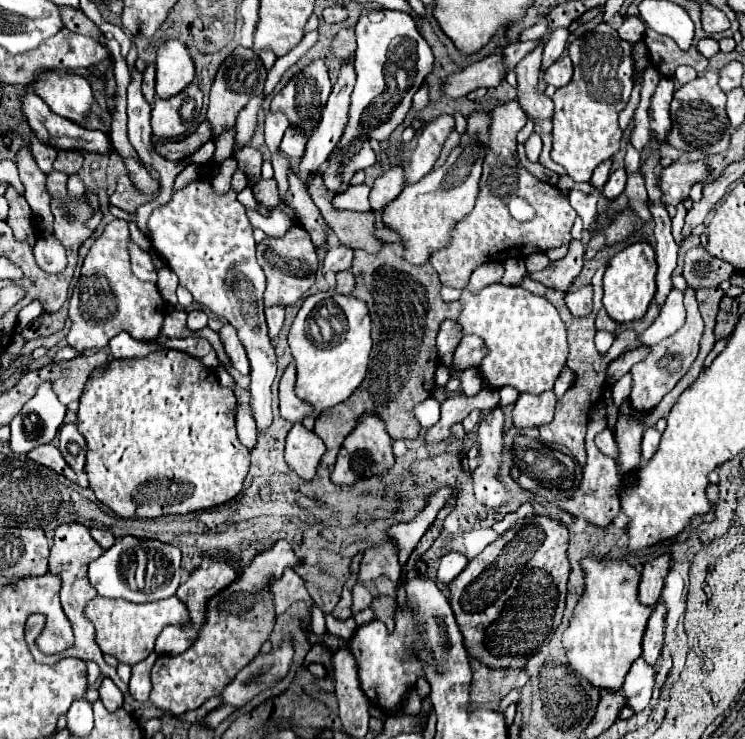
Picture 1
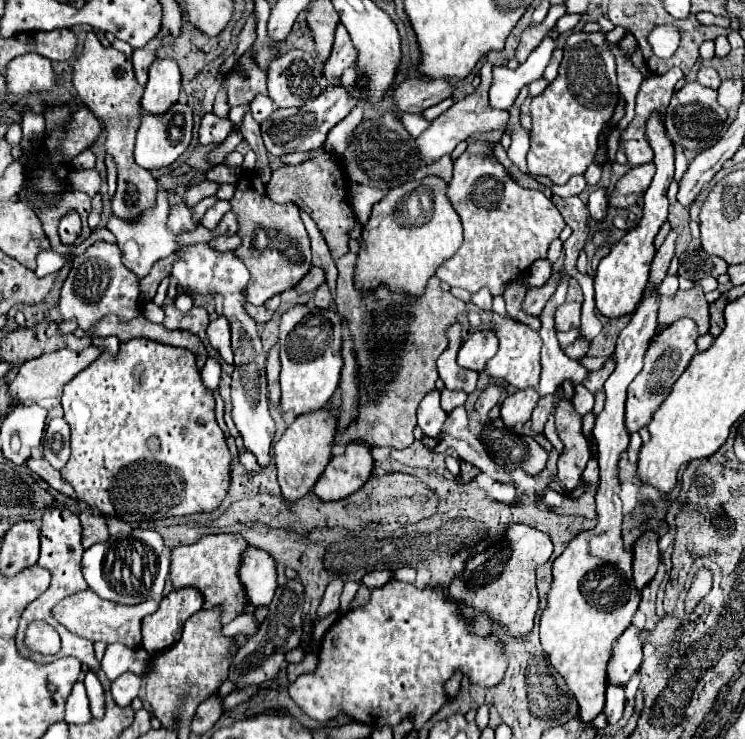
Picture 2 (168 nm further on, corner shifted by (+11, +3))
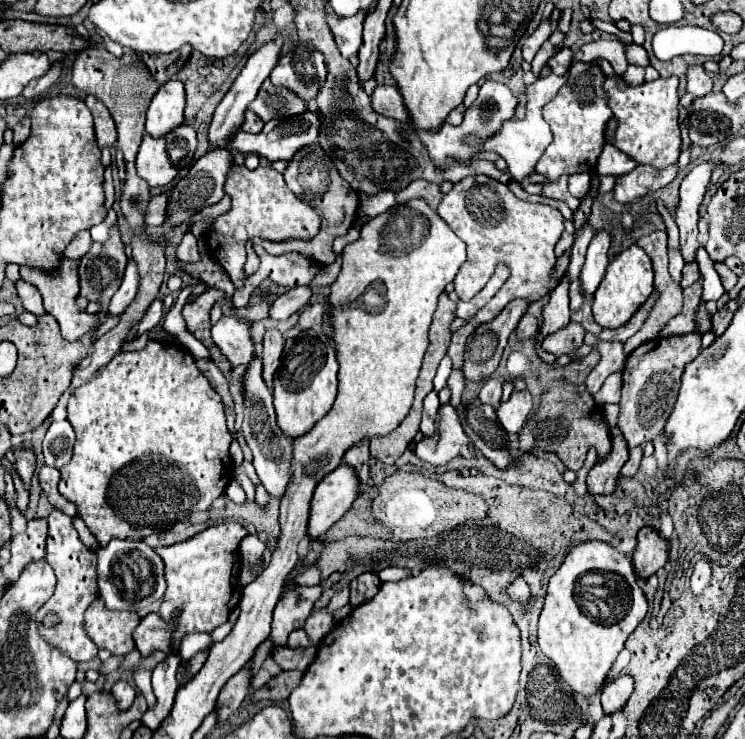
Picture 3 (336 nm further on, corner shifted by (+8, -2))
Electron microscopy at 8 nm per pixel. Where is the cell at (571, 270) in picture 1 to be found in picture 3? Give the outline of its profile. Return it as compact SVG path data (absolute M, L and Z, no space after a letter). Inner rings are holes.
M529 312L523 314L521 322L519 322L517 328L515 328L515 332L517 332L517 340L529 340L529 338L537 332L537 328L539 328L539 320L533 318Z

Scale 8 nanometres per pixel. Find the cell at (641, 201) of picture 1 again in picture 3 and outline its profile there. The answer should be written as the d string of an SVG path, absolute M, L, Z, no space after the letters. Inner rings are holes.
M629 66L627 72L623 74L623 80L627 84L631 84L631 86L643 84L645 82L645 68L641 68L641 66Z

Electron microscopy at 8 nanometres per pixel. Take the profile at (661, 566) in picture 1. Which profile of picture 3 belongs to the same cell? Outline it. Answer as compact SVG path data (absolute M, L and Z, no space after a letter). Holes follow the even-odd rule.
M645 526L639 530L637 534L637 550L633 554L633 564L635 564L635 572L641 574L643 578L649 578L651 574L655 574L659 568L663 568L669 560L669 542L661 538L661 534L651 528Z

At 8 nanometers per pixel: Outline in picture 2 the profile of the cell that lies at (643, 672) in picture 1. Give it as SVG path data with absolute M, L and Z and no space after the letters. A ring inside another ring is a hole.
M608 685L608 691L606 691L606 707L604 707L604 713L606 713L608 723L616 723L622 717L624 707L626 707L624 685Z

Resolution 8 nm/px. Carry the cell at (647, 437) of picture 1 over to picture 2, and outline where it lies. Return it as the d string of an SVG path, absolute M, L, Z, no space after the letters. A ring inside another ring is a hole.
M632 433L632 435L630 435L630 445L628 445L628 457L630 457L630 463L636 463L636 461L638 461L640 447L642 447L640 435L638 435L638 433Z

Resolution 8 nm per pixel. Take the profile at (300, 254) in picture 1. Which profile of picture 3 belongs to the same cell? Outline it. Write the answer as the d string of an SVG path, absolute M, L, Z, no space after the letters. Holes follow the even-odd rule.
M245 166L231 168L231 176L227 176L225 184L225 194L231 198L233 206L227 214L219 216L211 226L205 236L207 248L211 256L225 268L229 274L231 282L241 288L245 282L243 266L245 266L245 244L253 238L267 238L267 240L289 240L289 238L301 238L309 240L313 234L319 232L321 218L319 214L301 202L287 186L283 180L283 174L273 170L271 166L267 168L257 168L257 170L247 170Z

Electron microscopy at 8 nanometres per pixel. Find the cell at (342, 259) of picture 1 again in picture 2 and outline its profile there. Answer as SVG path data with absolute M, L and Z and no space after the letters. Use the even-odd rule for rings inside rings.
M312 267L310 273L296 285L296 289L302 293L302 291L314 291L322 281L326 279L326 271L322 267Z

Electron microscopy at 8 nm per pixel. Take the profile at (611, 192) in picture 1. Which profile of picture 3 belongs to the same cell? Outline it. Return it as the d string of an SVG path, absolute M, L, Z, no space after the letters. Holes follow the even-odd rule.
M597 232L587 248L587 258L585 258L585 264L579 274L581 292L583 292L585 300L589 300L595 294L599 282L605 276L605 270L609 266L607 250L609 250L609 232Z

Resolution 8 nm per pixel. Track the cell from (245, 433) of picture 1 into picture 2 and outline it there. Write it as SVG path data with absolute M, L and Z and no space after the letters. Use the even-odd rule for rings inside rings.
M248 449L238 451L238 459L240 459L240 463L242 463L246 469L250 469L250 471L260 471L260 465L256 463L256 457L252 457L252 453L250 453Z

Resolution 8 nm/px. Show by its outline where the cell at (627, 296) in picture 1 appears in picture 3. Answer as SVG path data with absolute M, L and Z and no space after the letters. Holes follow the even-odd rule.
M633 244L631 248L623 250L619 256L611 260L607 274L601 280L593 298L593 318L603 328L621 326L643 306L643 300L647 300L651 292L653 292L651 258L647 258L647 254L637 244Z

